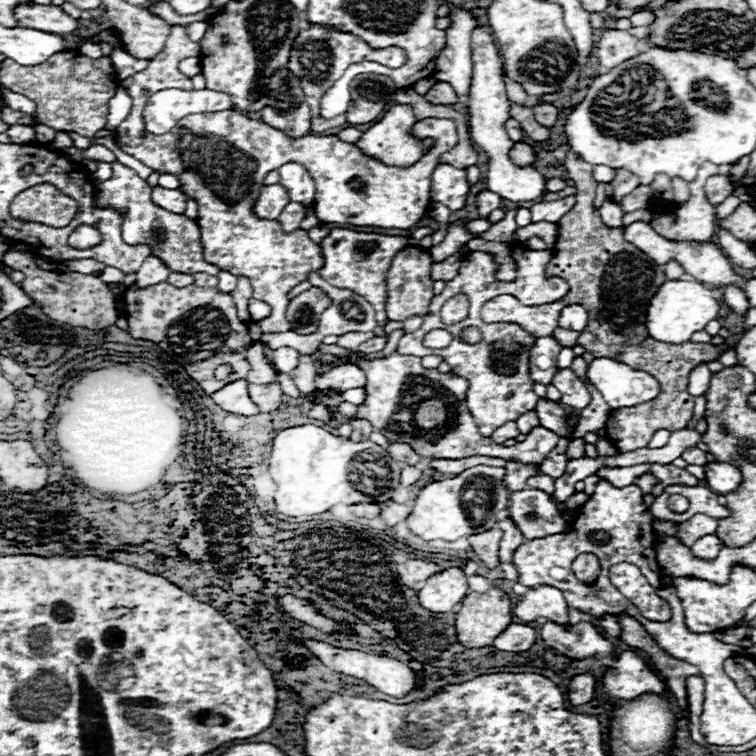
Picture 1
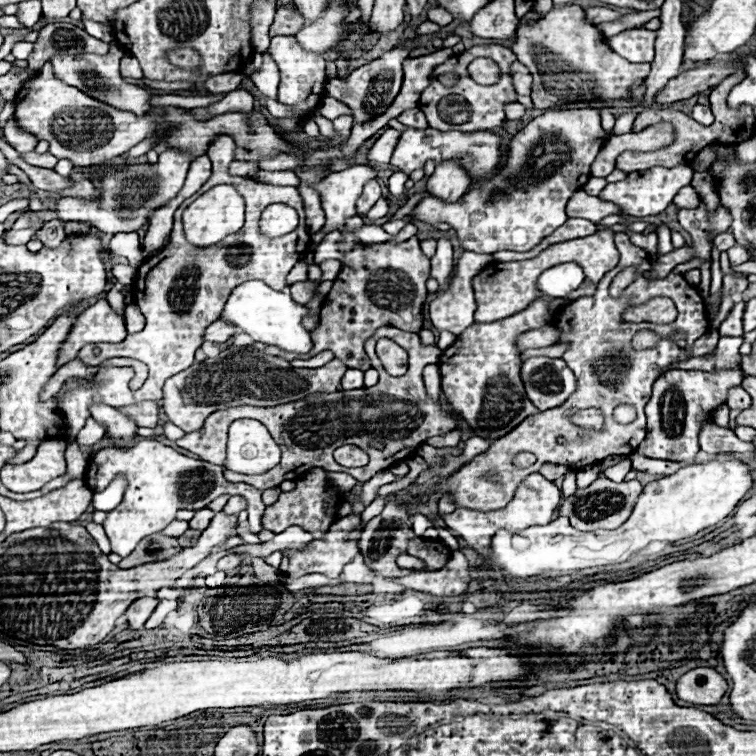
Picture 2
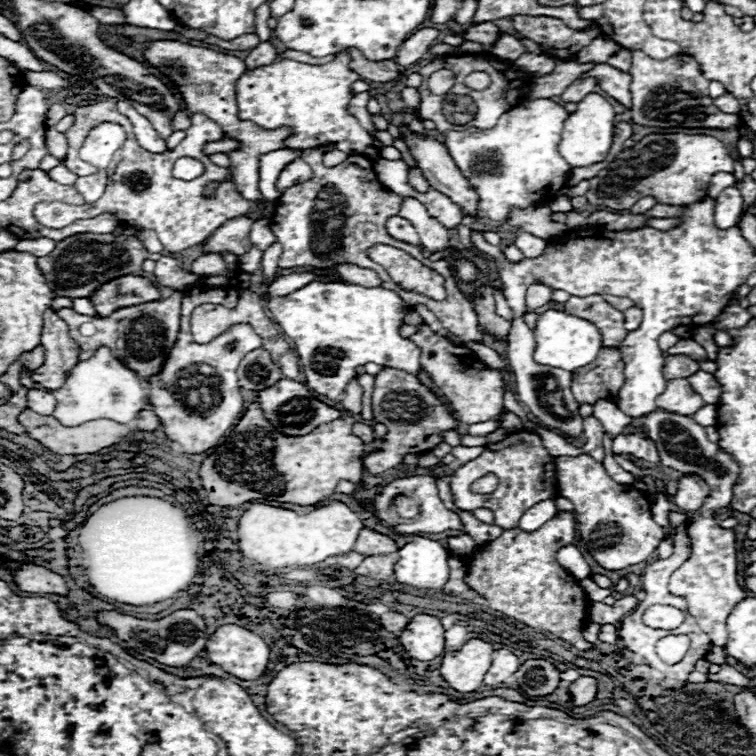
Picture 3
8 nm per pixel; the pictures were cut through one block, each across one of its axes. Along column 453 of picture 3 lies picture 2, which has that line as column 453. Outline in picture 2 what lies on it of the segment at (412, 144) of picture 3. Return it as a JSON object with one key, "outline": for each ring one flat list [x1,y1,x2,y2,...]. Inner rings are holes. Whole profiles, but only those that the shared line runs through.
{"outline":[[442,162,428,178,428,192,436,198,454,202,468,192,470,184,472,178,468,178,464,166,456,166,456,162]]}

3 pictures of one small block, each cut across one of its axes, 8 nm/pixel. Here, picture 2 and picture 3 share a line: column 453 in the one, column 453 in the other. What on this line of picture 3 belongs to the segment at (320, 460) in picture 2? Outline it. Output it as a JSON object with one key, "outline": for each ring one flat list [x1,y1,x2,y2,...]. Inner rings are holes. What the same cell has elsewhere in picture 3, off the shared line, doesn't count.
{"outline":[[382,370,376,374,374,384,374,418,388,428,388,436,382,442,382,448,375,449,362,458,362,464,368,472,380,474,394,468,402,462,406,454,420,454,432,450,442,442,446,430,456,430,458,422,454,420,448,404,444,404,434,392,430,392,418,376,404,374,402,370],[426,442,426,446,420,446]]}

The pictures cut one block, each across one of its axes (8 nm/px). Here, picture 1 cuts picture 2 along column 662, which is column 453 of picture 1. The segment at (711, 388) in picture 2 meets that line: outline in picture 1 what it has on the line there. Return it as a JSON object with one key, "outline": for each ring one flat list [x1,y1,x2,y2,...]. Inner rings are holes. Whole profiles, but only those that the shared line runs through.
{"outline":[[356,350,354,355,338,358,338,363,356,364,366,374,366,400,358,406,356,416,368,420,390,442,410,444,424,458,458,460,480,454,540,464,560,440,560,436,556,436,552,430,536,426,526,434,524,442,516,442,514,446,498,446,496,442,486,442,486,438,480,436,470,410,466,408,466,378,452,372,442,374,438,370,424,368,422,358,418,356,404,356,394,352,386,358,366,360,361,354]]}

